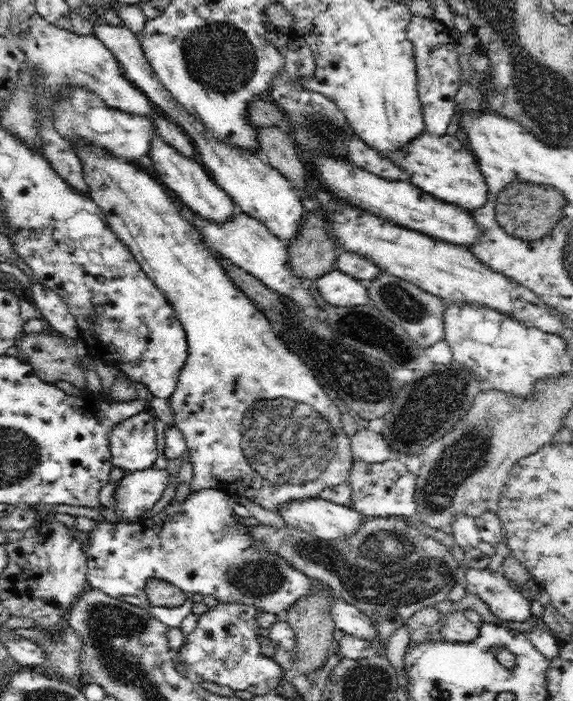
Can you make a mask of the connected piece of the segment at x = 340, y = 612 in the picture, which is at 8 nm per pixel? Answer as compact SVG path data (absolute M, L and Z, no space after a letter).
M334 597L331 602L331 615L335 626L345 634L355 636L367 641L373 638L379 640L379 634L373 625L371 618L360 612L358 608L344 601L340 597Z

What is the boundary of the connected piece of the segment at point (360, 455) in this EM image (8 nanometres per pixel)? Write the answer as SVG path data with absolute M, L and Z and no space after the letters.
M363 428L356 430L356 434L352 434L349 438L354 460L374 463L397 457L381 433Z

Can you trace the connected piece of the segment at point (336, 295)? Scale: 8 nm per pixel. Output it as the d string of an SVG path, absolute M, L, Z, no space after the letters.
M335 268L313 281L319 293L334 306L368 304L368 286Z

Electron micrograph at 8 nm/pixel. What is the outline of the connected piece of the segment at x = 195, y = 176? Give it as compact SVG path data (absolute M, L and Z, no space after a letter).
M154 130L154 138L150 144L148 156L153 162L156 174L160 176L160 180L165 186L170 186L192 211L198 212L202 219L224 223L235 216L237 208L230 200L230 195L218 186L201 162L197 158L192 159L180 154L161 136L158 136L156 130Z

